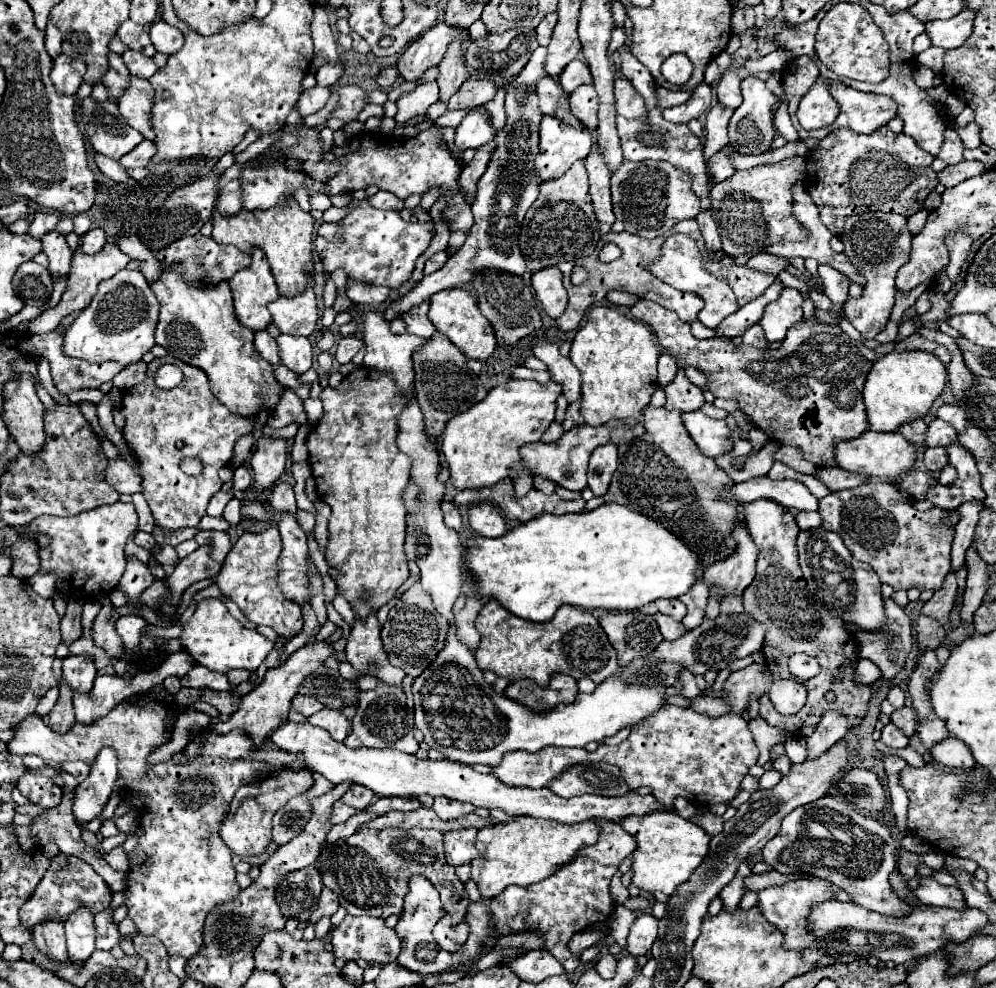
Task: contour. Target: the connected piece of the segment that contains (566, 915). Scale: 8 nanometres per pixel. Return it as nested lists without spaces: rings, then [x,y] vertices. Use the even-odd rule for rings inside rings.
[[[600,821],[602,835],[596,845],[584,847],[574,861],[560,867],[550,877],[528,885],[518,887],[510,885],[500,895],[490,899],[490,911],[494,915],[494,929],[496,937],[510,935],[510,933],[524,933],[536,931],[546,937],[546,947],[566,971],[574,971],[580,965],[580,959],[574,957],[566,943],[578,931],[588,929],[592,923],[600,923],[610,919],[614,911],[614,901],[610,897],[610,879],[618,871],[620,863],[634,851],[636,843],[634,837],[628,835],[618,823]]]

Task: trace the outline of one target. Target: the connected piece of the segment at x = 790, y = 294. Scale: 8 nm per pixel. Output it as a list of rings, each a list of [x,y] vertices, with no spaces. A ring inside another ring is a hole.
[[[782,289],[780,297],[766,305],[764,315],[760,319],[760,327],[766,333],[768,341],[782,341],[786,337],[788,327],[802,319],[802,295],[796,289]]]

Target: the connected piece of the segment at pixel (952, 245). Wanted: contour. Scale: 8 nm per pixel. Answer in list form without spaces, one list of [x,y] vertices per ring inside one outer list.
[[[952,233],[946,237],[946,247],[950,251],[950,263],[946,267],[946,273],[952,283],[956,283],[958,275],[962,271],[962,265],[970,253],[970,245],[972,245],[972,239],[964,233]]]

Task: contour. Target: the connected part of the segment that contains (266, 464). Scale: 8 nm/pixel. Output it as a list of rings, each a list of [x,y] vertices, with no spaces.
[[[260,437],[256,449],[250,455],[250,465],[254,471],[254,489],[262,491],[278,481],[286,463],[286,439]]]

